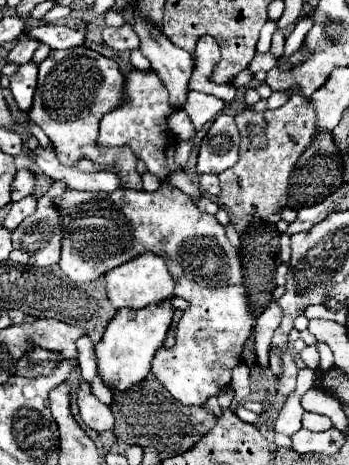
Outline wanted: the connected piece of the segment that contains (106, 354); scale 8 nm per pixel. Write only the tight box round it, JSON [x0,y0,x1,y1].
[95,299,173,391]

